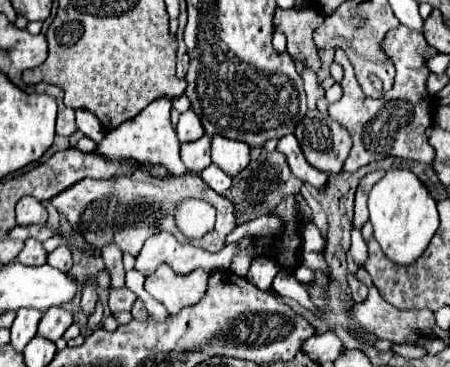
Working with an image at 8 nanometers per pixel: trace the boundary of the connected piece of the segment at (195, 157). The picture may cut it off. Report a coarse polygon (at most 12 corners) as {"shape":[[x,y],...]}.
{"shape":[[209,135],[181,143],[181,159],[191,173],[211,165]]}

